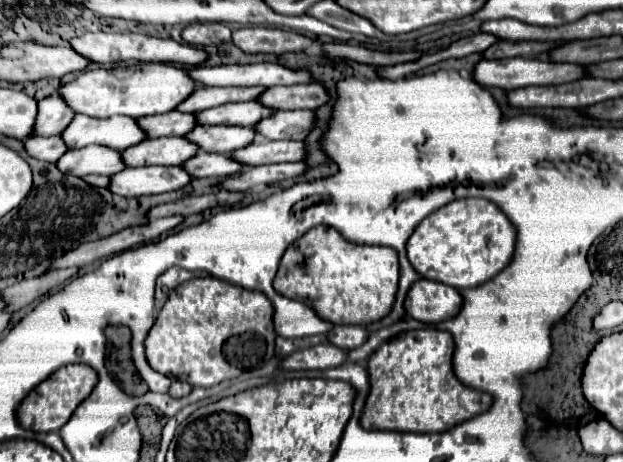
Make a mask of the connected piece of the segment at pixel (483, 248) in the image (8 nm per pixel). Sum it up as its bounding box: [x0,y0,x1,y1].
[406,198,516,290]

